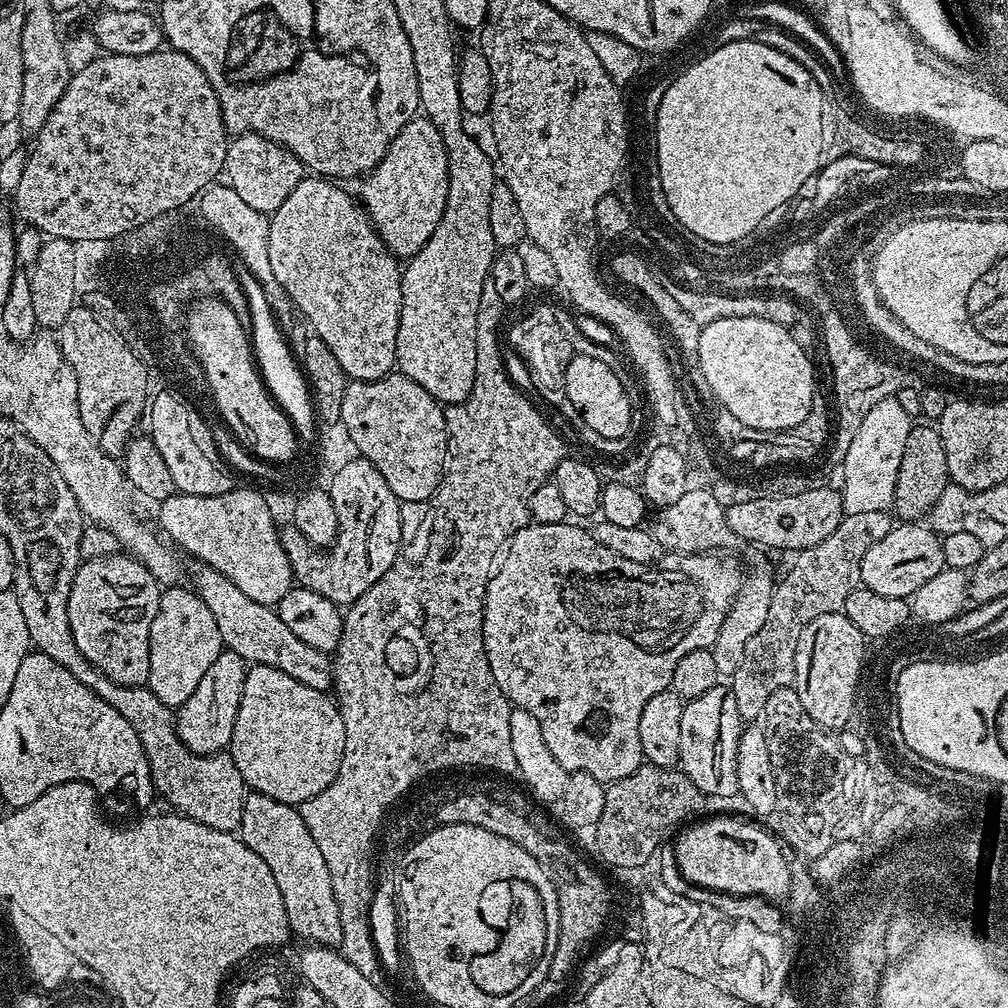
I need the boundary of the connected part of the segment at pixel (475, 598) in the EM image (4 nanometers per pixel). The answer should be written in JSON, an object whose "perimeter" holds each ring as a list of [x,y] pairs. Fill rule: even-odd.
{"perimeter":[[[490,282],[484,284],[482,286],[482,302],[478,302],[474,386],[470,390],[468,398],[461,404],[450,404],[444,409],[450,453],[444,470],[444,478],[441,480],[438,490],[434,490],[434,494],[430,498],[426,498],[422,502],[401,503],[402,538],[400,539],[400,552],[394,558],[394,566],[390,566],[390,570],[386,570],[386,574],[382,574],[382,578],[378,578],[378,582],[374,582],[374,586],[370,586],[370,590],[366,590],[366,594],[362,594],[362,598],[347,605],[344,612],[342,638],[336,647],[332,666],[334,699],[342,714],[342,726],[346,726],[346,746],[334,782],[330,782],[330,786],[326,786],[326,790],[322,790],[322,794],[314,794],[314,798],[310,798],[298,806],[302,814],[302,822],[306,822],[306,830],[310,830],[314,842],[318,842],[318,850],[326,862],[326,870],[330,870],[330,886],[334,886],[334,902],[338,902],[338,918],[342,918],[342,942],[338,946],[338,951],[346,958],[346,962],[350,962],[350,966],[354,966],[354,970],[359,970],[364,977],[370,978],[370,982],[378,985],[385,983],[386,971],[376,953],[374,938],[371,936],[371,900],[374,898],[377,881],[372,847],[374,849],[377,847],[388,807],[403,792],[410,791],[412,784],[418,783],[423,776],[428,776],[431,772],[440,772],[443,768],[489,768],[492,771],[489,773],[492,774],[516,772],[514,750],[510,743],[510,714],[513,707],[508,703],[507,696],[502,694],[498,682],[494,682],[494,674],[490,670],[490,662],[486,658],[484,649],[484,635],[482,634],[484,595],[488,589],[488,579],[492,576],[494,565],[497,563],[498,553],[507,545],[511,536],[518,529],[526,528],[530,523],[528,515],[530,494],[534,494],[534,490],[538,490],[538,486],[545,483],[555,473],[558,462],[565,459],[566,452],[564,452],[563,438],[544,421],[543,414],[508,381],[508,372],[504,369],[505,349],[502,347],[502,328],[500,332],[500,323],[504,320],[504,312],[506,312],[506,306],[502,302],[502,298],[498,298],[498,290],[494,290],[494,286]]]}

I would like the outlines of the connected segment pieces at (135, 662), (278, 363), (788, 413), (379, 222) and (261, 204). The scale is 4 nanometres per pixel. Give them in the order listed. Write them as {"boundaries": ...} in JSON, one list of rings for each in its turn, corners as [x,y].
{"boundaries":[[[[131,554],[85,560],[74,574],[68,599],[68,617],[74,642],[78,642],[78,650],[82,650],[95,668],[122,686],[147,685],[150,674],[150,626],[154,622],[154,614],[158,614],[161,591],[154,574],[150,574],[150,570],[146,570],[146,566],[142,566]]],[[[235,257],[232,268],[241,284],[241,288],[247,298],[250,316],[250,339],[252,342],[253,356],[256,359],[257,368],[263,378],[268,392],[275,399],[276,404],[288,416],[297,437],[301,440],[313,441],[317,435],[317,419],[314,412],[313,395],[303,369],[297,360],[274,316],[274,308],[271,300],[266,298],[265,291],[254,274],[249,270],[240,257]]],[[[718,318],[703,325],[698,338],[698,362],[706,376],[715,402],[721,409],[734,414],[738,422],[759,431],[783,432],[798,426],[806,418],[809,388],[808,364],[800,356],[800,348],[776,328],[776,324],[764,324],[764,320],[741,320],[741,318]]],[[[417,118],[410,122],[406,122],[406,126],[402,126],[398,138],[394,138],[394,142],[390,142],[390,146],[386,150],[382,162],[378,162],[378,166],[363,177],[362,183],[364,183],[364,200],[362,196],[362,207],[371,218],[372,224],[376,227],[376,232],[382,238],[382,242],[390,249],[393,256],[397,258],[411,258],[416,256],[418,250],[422,250],[422,246],[426,246],[426,242],[430,242],[430,234],[434,234],[434,230],[438,230],[438,222],[442,218],[442,210],[446,210],[446,194],[448,193],[448,159],[446,158],[446,146],[442,142],[442,134],[440,133],[439,128],[436,128],[434,122],[430,122],[426,118]]],[[[241,132],[229,139],[224,163],[227,183],[246,201],[253,210],[271,214],[286,202],[290,190],[306,175],[304,164],[289,148],[277,140],[267,140],[257,132]]]]}

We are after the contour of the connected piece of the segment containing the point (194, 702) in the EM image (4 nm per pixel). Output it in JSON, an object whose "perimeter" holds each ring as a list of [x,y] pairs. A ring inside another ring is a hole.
{"perimeter":[[[221,650],[218,658],[214,658],[214,666],[202,674],[202,682],[198,682],[194,694],[186,698],[174,716],[178,738],[191,752],[199,756],[213,756],[231,745],[234,718],[238,718],[238,706],[242,702],[242,686],[247,673],[246,661],[241,656]]]}

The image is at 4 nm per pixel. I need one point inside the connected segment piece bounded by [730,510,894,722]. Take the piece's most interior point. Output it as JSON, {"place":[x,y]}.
{"place":[822,577]}

